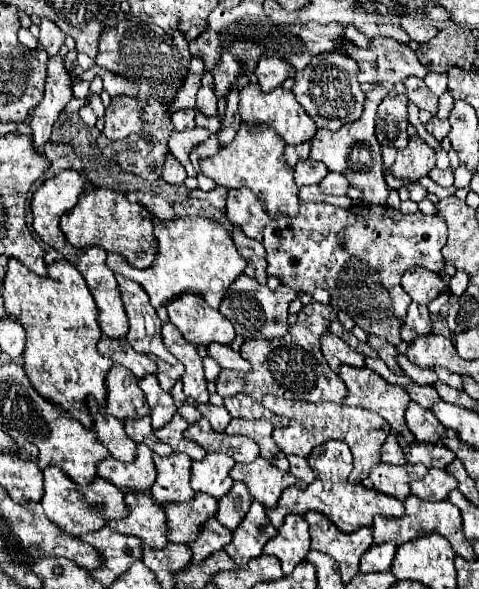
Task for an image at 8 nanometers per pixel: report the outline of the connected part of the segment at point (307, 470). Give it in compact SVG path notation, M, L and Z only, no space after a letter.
M289 455L287 459L289 459L289 463L291 463L291 469L289 469L291 475L295 475L297 479L303 479L305 483L313 483L313 481L315 481L315 473L311 471L311 467L309 467L309 463L307 463L305 457Z

